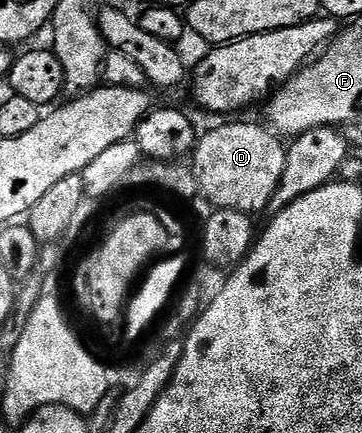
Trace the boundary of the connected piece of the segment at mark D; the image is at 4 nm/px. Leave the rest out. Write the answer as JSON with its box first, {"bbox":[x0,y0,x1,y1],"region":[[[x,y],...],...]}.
{"bbox":[191,120,287,216],"region":[[[229,120],[226,126],[217,126],[214,130],[209,130],[200,135],[197,140],[196,146],[193,147],[191,151],[191,159],[193,158],[193,162],[191,161],[191,169],[193,171],[193,175],[197,177],[197,188],[198,191],[203,195],[205,194],[205,198],[210,202],[210,207],[219,209],[219,210],[234,210],[235,212],[243,212],[244,214],[250,216],[257,216],[257,213],[260,210],[263,212],[269,210],[269,201],[271,200],[271,196],[275,196],[275,188],[279,188],[279,176],[283,176],[283,164],[285,163],[285,151],[287,149],[286,143],[282,141],[280,137],[272,129],[266,128],[264,125],[256,126],[253,122],[233,122],[237,120]]]}

